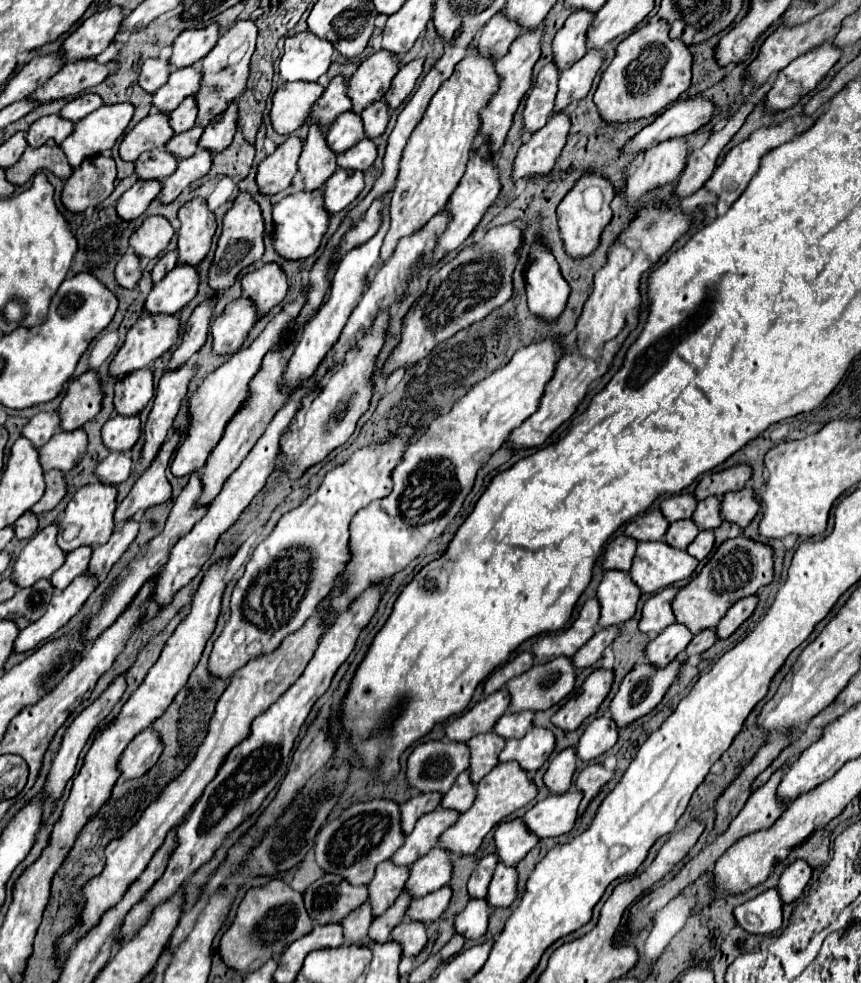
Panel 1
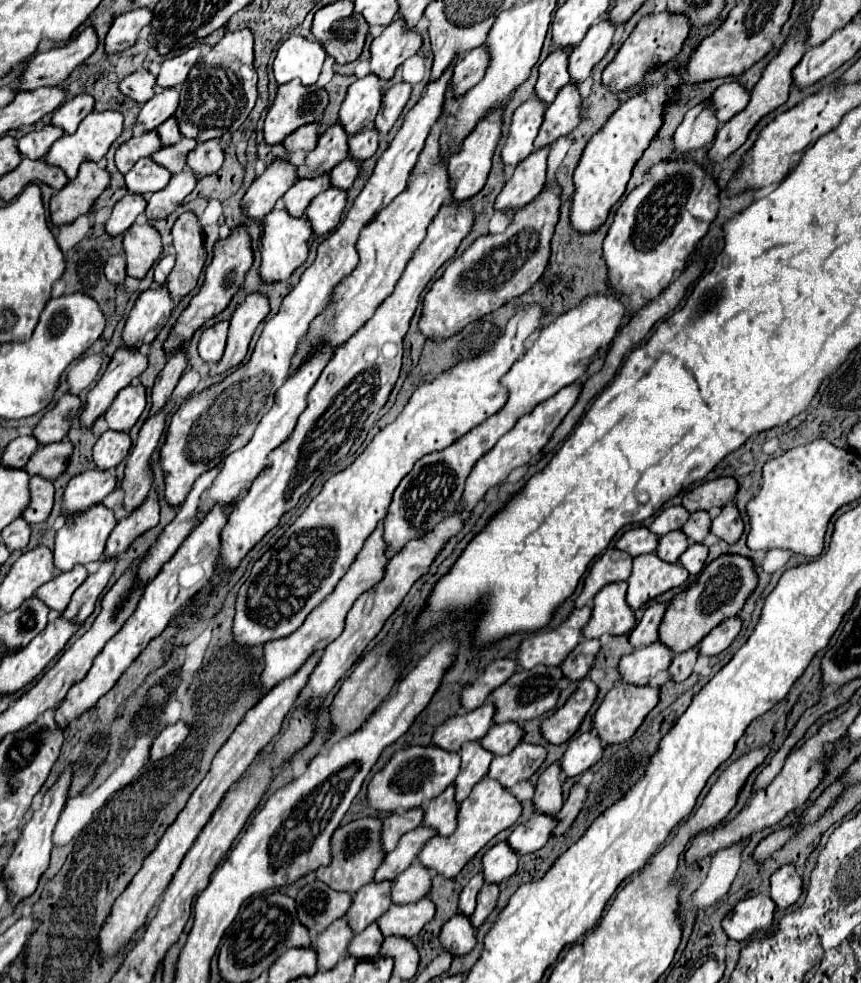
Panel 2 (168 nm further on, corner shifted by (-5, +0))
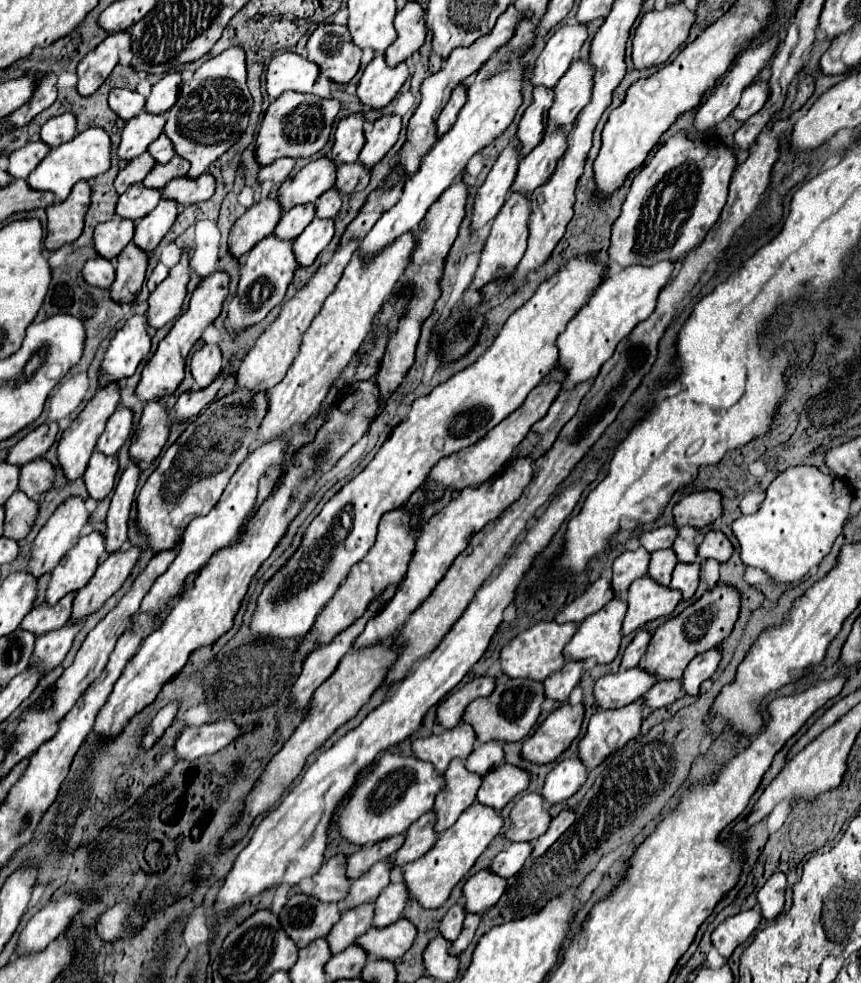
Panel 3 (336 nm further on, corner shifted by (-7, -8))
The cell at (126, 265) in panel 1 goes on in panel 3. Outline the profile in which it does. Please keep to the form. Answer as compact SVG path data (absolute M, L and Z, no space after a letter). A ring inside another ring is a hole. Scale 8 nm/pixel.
M87 260L81 268L83 280L91 286L99 286L99 288L109 288L115 280L115 266L109 260Z

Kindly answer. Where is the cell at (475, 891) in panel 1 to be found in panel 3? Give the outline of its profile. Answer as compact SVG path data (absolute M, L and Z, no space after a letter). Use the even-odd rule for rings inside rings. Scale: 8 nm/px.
M455 904L447 910L447 914L441 918L439 922L439 934L447 940L447 942L453 942L459 932L461 932L461 926L463 926L463 920L465 920L465 912L463 912L463 906Z

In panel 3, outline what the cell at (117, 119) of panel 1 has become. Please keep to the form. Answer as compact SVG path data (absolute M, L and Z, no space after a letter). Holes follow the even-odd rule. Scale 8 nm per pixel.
M87 128L85 132L77 134L71 142L51 148L49 154L41 160L41 164L29 174L27 184L29 184L29 188L35 188L35 190L53 192L55 202L63 202L69 196L69 192L77 180L91 180L91 178L107 172L111 166L109 158L111 158L111 140L109 140L107 132L99 130L99 128Z

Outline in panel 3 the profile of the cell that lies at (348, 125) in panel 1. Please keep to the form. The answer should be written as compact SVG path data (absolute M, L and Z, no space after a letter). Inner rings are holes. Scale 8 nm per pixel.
M325 158L311 160L295 178L281 184L275 198L283 212L299 204L315 204L315 200L333 188L335 184L335 164L327 164Z

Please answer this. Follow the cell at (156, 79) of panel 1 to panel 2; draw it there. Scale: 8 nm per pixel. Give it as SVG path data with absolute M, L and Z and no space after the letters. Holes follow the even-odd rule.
M141 68L121 80L121 92L125 92L125 96L137 100L139 104L145 104L155 94L155 82L157 82L157 78L149 70Z

